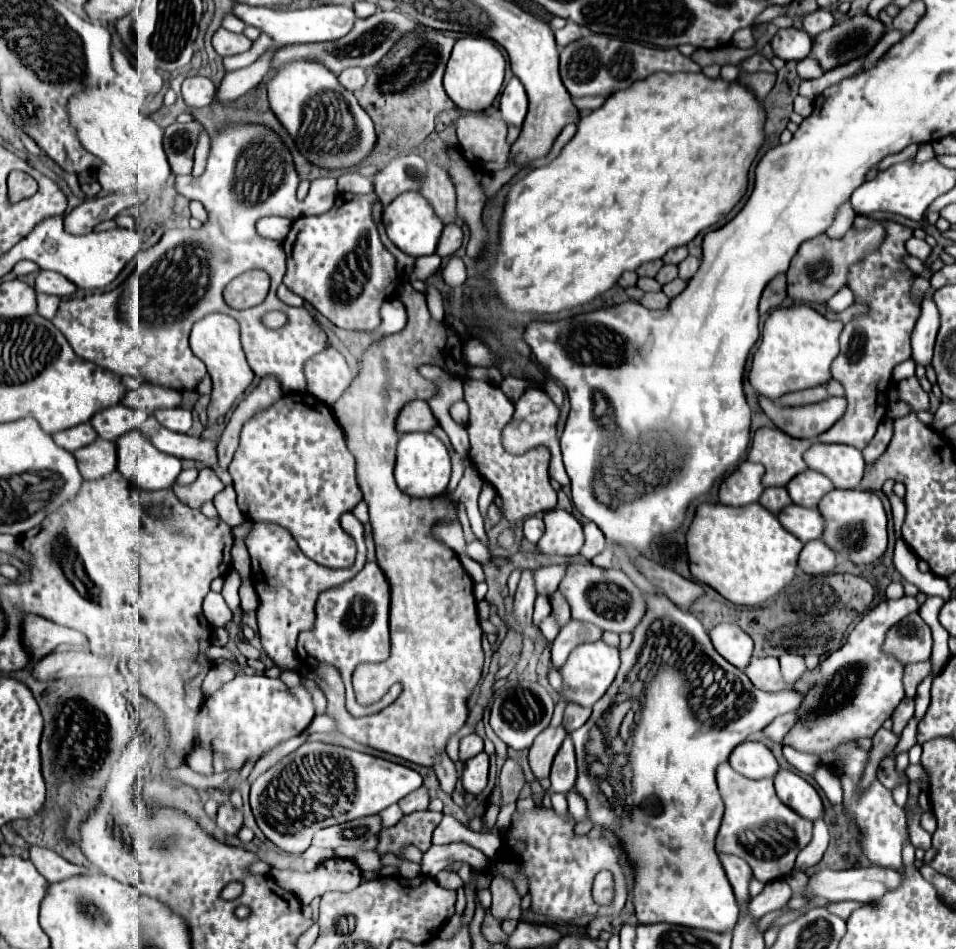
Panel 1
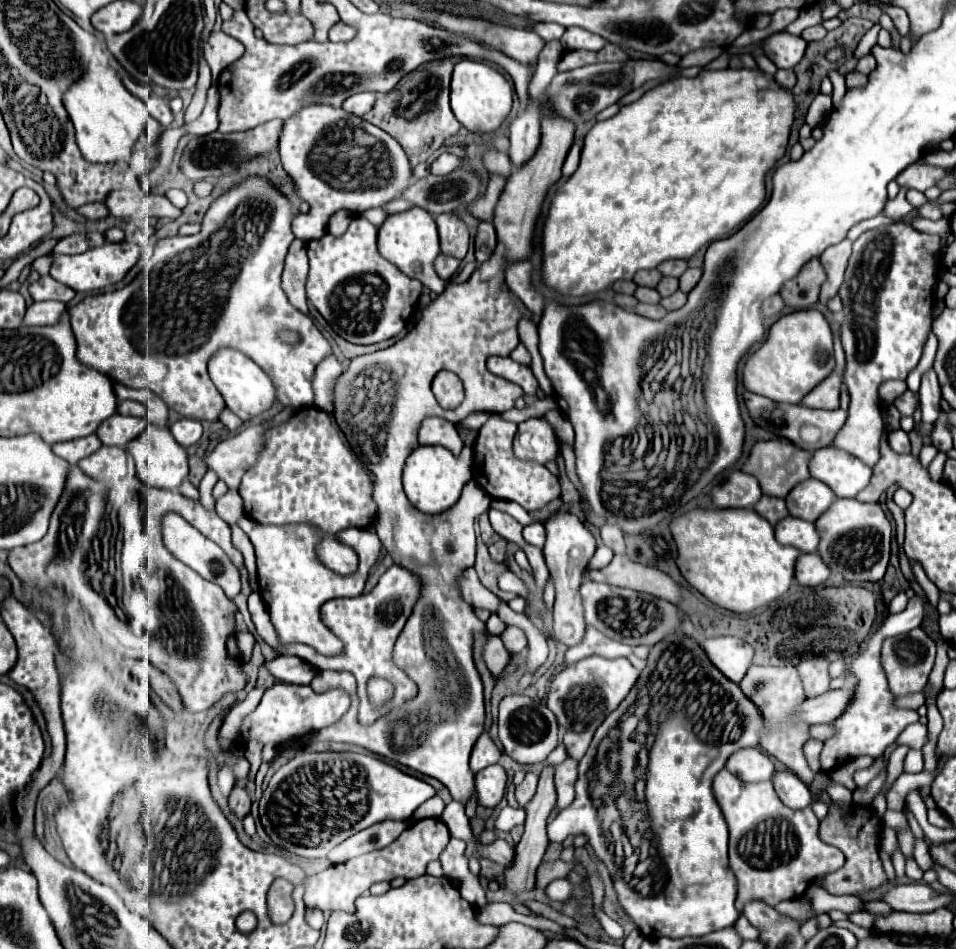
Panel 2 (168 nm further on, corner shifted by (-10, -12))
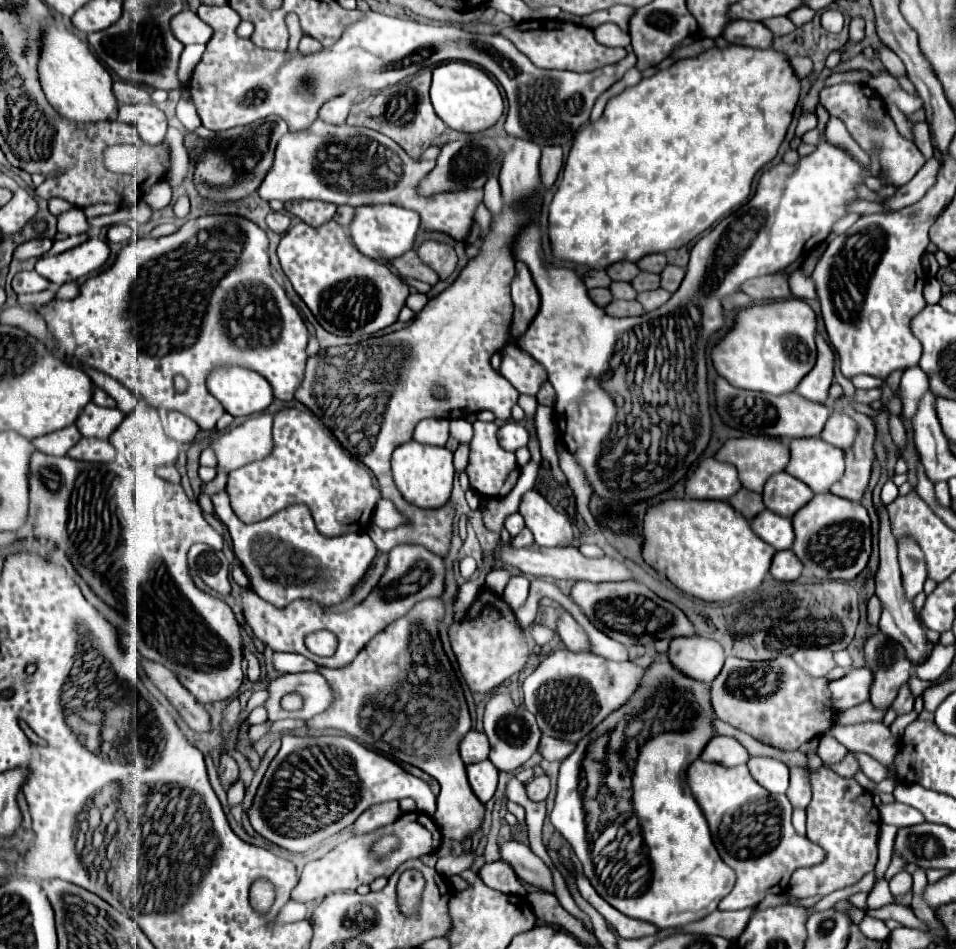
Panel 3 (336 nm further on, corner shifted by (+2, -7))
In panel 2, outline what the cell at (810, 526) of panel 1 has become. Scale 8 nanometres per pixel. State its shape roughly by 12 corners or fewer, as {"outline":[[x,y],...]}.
{"outline":[[785,517],[775,525],[779,543],[815,553],[819,533],[815,523]]}

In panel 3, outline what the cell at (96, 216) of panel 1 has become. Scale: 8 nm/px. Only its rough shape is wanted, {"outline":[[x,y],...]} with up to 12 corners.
{"outline":[[35,238],[17,246],[13,258],[41,258],[53,242],[49,238]]}

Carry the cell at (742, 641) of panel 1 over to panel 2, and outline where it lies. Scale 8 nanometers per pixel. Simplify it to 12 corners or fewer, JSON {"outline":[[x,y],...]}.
{"outline":[[739,637],[701,641],[711,663],[739,683],[755,649]]}

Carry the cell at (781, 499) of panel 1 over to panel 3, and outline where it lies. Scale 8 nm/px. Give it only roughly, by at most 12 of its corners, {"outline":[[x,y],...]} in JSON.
{"outline":[[741,488],[727,500],[747,520],[755,518],[765,504],[761,494]]}

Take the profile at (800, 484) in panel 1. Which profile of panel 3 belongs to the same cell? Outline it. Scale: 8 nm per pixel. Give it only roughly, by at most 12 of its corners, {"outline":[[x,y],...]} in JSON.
{"outline":[[779,472],[765,482],[765,506],[791,518],[813,498],[801,480]]}

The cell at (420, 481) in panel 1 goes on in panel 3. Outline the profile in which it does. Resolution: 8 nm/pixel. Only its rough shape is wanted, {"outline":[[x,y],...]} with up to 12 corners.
{"outline":[[411,440],[393,452],[395,484],[409,504],[451,498],[453,452]]}

